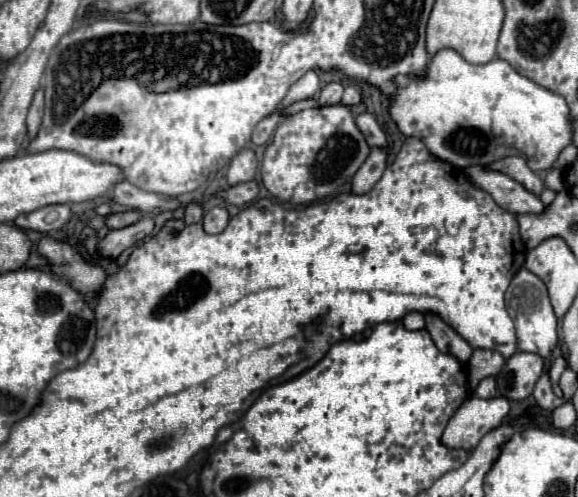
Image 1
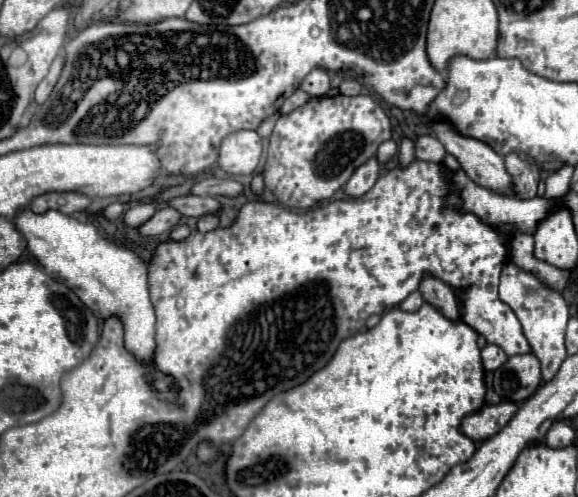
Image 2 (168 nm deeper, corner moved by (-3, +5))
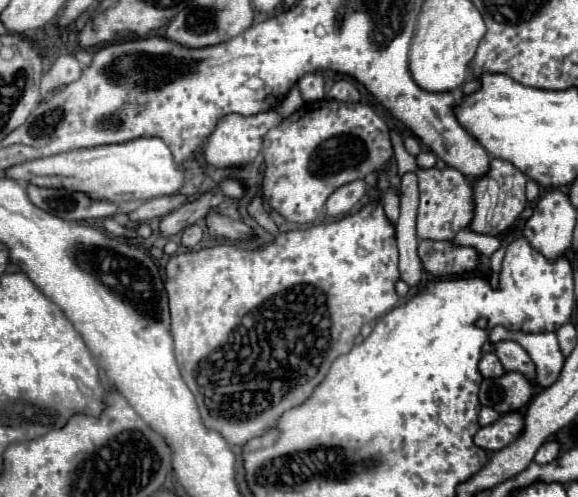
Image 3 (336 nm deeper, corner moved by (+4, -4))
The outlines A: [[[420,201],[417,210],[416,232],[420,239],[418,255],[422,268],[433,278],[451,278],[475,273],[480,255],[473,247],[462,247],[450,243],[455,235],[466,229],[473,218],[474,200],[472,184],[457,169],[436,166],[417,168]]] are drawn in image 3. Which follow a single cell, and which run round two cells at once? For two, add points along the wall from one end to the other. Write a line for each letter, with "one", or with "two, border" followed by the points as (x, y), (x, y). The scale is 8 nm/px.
A: two, border (420, 240), (435, 240), (450, 241)

